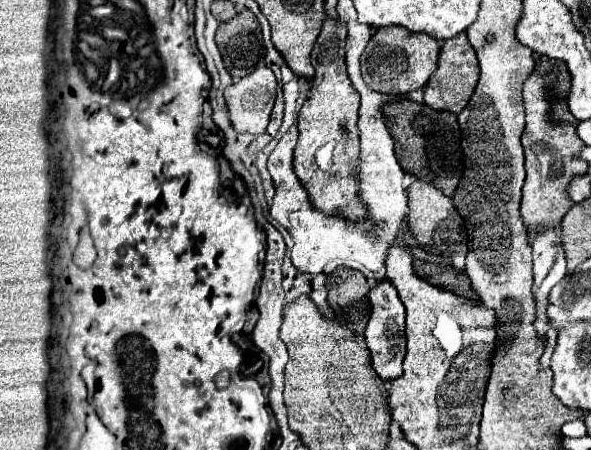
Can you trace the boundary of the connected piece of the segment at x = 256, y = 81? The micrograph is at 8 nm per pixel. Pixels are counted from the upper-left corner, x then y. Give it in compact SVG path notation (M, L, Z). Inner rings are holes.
M268 66L256 68L224 90L230 122L238 132L262 134L276 100L276 78Z

